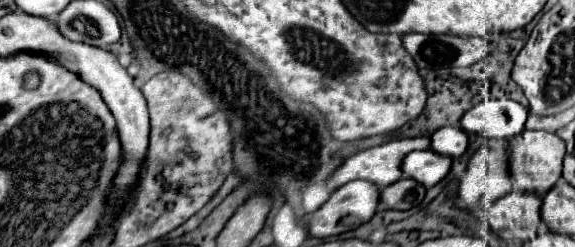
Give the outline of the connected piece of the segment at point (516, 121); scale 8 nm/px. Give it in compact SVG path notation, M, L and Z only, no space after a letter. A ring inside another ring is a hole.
M509 98L483 100L471 112L465 112L461 128L467 134L481 134L485 138L509 140L525 128L527 108Z

